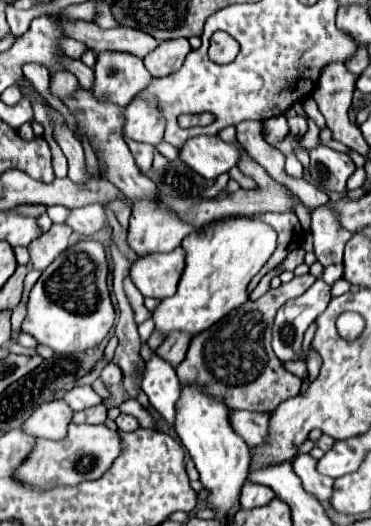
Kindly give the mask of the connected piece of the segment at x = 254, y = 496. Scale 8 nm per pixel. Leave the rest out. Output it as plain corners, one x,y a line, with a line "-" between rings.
246,482
242,488
242,508
250,510
254,506
264,506
274,498
274,490
262,484

